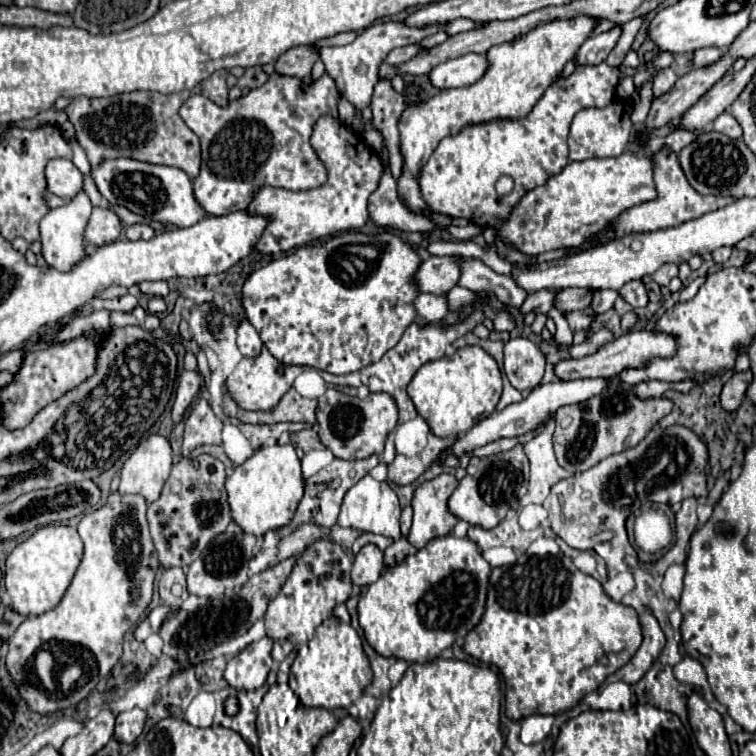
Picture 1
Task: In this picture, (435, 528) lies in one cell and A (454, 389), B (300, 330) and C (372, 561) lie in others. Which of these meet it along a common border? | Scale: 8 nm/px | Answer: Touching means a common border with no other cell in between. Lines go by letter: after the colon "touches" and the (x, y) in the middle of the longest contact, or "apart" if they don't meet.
A: apart
B: apart
C: apart

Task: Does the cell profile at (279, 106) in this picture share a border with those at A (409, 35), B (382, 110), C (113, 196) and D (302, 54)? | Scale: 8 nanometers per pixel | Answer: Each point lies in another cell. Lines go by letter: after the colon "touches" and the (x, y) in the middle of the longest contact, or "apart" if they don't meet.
A: touches (334, 82)
B: apart
C: touches (196, 199)
D: touches (294, 77)

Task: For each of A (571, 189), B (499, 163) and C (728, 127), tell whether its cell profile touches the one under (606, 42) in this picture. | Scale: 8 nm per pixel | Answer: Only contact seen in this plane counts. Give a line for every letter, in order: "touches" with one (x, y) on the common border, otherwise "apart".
A: apart
B: touches (590, 64)
C: apart

